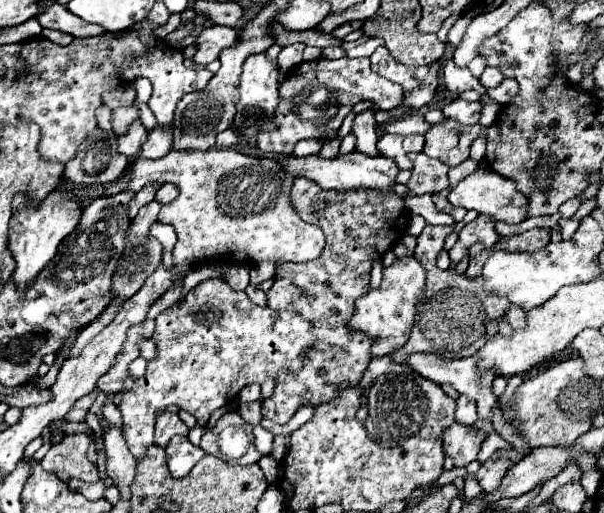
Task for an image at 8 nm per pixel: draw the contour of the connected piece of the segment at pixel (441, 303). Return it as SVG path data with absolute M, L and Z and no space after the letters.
M426 226L418 236L414 258L422 264L422 268L426 268L426 288L424 298L418 302L418 316L414 318L414 328L408 342L390 356L394 362L406 362L406 356L414 352L434 352L442 358L468 356L468 348L478 340L486 342L490 336L494 336L498 332L498 320L506 318L510 302L484 292L482 276L468 278L455 269L436 268L438 252L444 248L444 242L452 232L452 226Z

